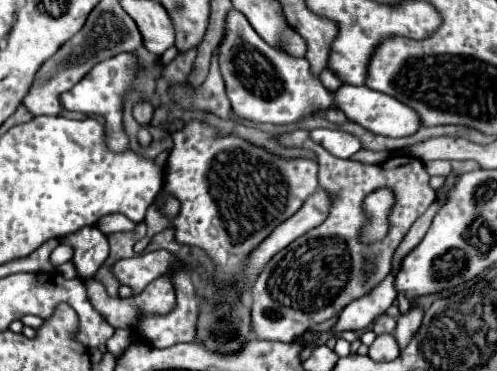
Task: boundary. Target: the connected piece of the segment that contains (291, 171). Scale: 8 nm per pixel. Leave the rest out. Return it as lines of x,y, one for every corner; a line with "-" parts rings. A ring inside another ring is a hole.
191,120
191,122
187,122
187,126
185,126
183,130
173,132
173,142
175,142
175,146
173,146
173,150
169,152
167,164
165,164
165,168
163,168
163,170
165,170
165,176
163,176
163,198
161,198
161,204
159,204
159,202
157,202
157,204
151,204
151,208
149,208
149,212
147,212
149,236
153,236
153,234
157,234
157,232
163,232
163,230
167,230
167,228
175,228
175,232
177,232
175,236
177,236
177,240
179,240
181,244
199,246
199,248
203,248
203,250
213,258
213,262
215,262
215,280
217,280
217,282
225,282
225,280
229,280
233,274
237,274
239,268
243,268
243,264
245,264
247,254
251,252
251,248
255,248
255,244
259,244
261,240
265,240
265,238
273,232
275,226
279,226
281,222
285,222
287,218
291,218
291,216
303,206
303,202
305,202
311,194
315,194
315,190
319,188
319,184
317,184
315,160
309,160
309,158
293,158
293,160
287,160
287,158
275,156
275,154
267,152
265,148
247,142
247,140
241,138
241,136
235,136
235,134
225,134
225,136
221,136
215,126
211,126
211,124
207,124
207,122
201,122
201,120
-
169,196
173,196
173,198
179,200
179,214
177,214
175,218
169,218
169,216
165,216
165,214
161,212
163,200
169,198

